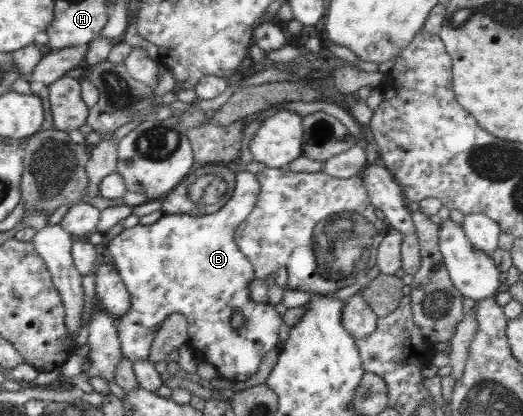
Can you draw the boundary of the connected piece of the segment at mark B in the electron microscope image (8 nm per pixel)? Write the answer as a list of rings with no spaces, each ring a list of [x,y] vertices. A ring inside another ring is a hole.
[[[241,171],[236,173],[235,175],[235,190],[233,193],[226,197],[226,204],[222,206],[220,209],[215,210],[214,213],[206,214],[203,216],[193,216],[188,214],[180,213],[172,213],[172,214],[163,214],[162,217],[151,225],[141,225],[137,224],[132,228],[124,228],[123,231],[118,233],[112,241],[109,241],[109,246],[107,248],[108,253],[110,254],[110,259],[113,260],[113,264],[118,268],[118,274],[122,276],[122,281],[126,284],[126,288],[128,288],[128,292],[130,292],[130,311],[126,311],[126,315],[122,315],[117,320],[117,330],[118,337],[121,343],[121,353],[123,357],[130,360],[133,364],[138,363],[138,361],[146,361],[149,359],[150,348],[152,347],[152,340],[156,335],[156,331],[161,326],[161,323],[166,319],[166,316],[170,315],[170,313],[182,313],[182,315],[186,316],[186,320],[188,320],[188,347],[197,347],[202,351],[202,359],[204,361],[211,364],[215,367],[217,373],[223,378],[227,379],[231,382],[244,381],[249,377],[252,377],[260,367],[260,363],[263,361],[263,357],[269,352],[272,351],[276,347],[276,345],[281,344],[278,336],[278,331],[280,331],[280,325],[283,323],[282,315],[278,314],[274,310],[274,307],[271,304],[258,303],[254,301],[250,297],[250,282],[255,278],[254,268],[250,260],[244,255],[238,245],[234,240],[234,233],[236,233],[236,229],[248,215],[254,209],[256,202],[258,201],[260,195],[260,183],[258,183],[258,179],[256,179],[256,175],[248,172]],[[234,313],[240,313],[242,317],[246,318],[249,326],[245,329],[241,329],[236,331],[234,327],[230,323],[232,323],[232,315]]]

